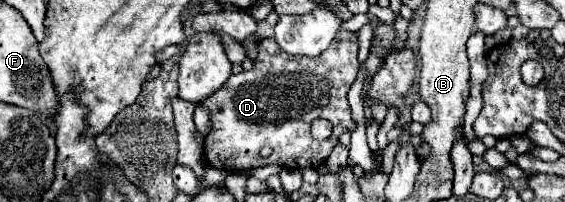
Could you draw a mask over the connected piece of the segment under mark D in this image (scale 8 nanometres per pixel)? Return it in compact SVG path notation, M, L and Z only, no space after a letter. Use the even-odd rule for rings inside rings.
M340 30L328 50L322 56L290 56L276 46L272 38L260 40L258 44L258 58L250 70L242 70L240 74L232 74L226 84L204 100L204 106L210 108L212 114L212 128L204 140L204 152L210 166L224 170L224 172L238 172L238 170L252 170L266 164L278 164L288 170L304 170L304 168L318 168L328 154L334 150L340 134L354 132L356 122L352 120L350 104L348 104L348 90L358 76L358 32ZM316 118L324 118L332 122L334 130L326 142L318 142L310 134L310 124ZM262 146L270 146L272 154L268 158L260 158L258 152Z

